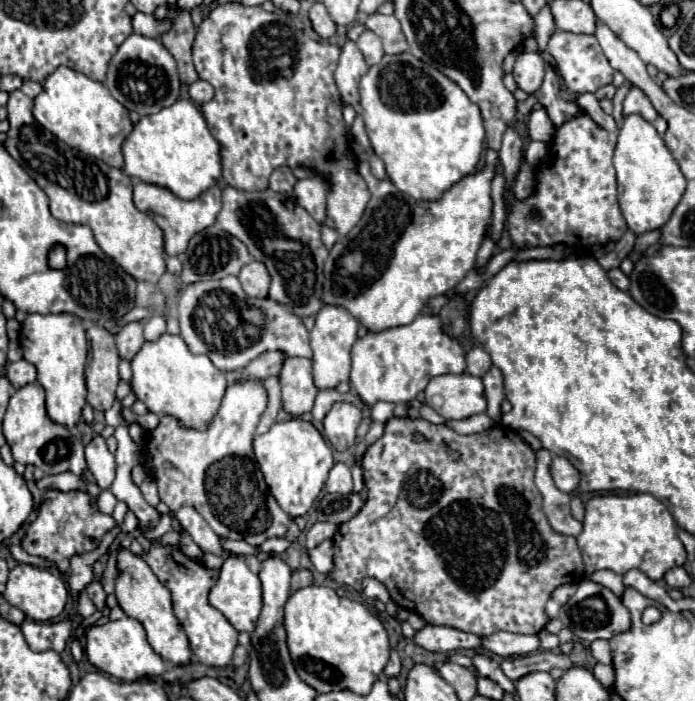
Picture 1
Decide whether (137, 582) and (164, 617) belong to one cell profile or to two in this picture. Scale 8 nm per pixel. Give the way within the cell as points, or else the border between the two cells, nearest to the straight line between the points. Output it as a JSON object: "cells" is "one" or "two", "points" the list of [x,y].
{"cells":"one","points":[[150,599]]}

